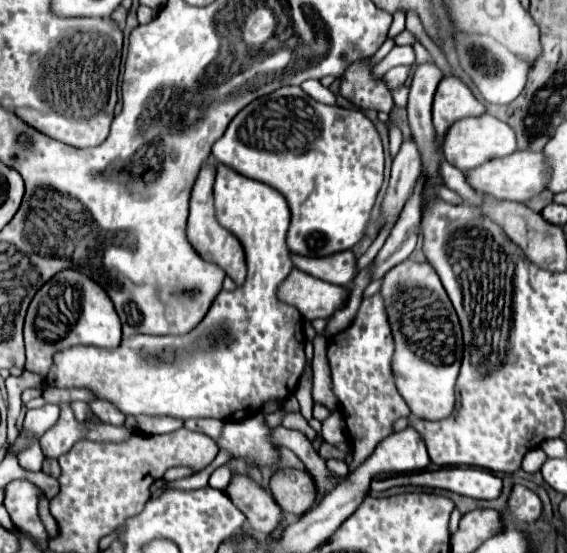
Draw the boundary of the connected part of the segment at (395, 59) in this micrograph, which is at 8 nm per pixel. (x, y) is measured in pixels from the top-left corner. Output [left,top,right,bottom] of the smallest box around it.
[374,46,414,74]

